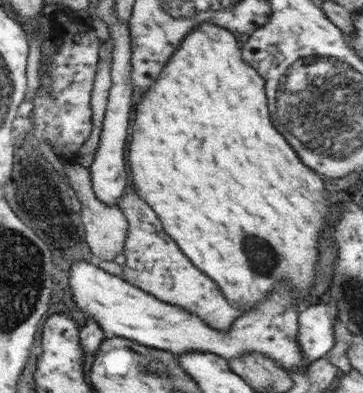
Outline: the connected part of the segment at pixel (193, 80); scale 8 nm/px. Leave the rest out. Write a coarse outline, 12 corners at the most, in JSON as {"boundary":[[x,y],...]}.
{"boundary":[[236,35],[137,104],[140,199],[246,313],[310,297],[324,182]]}

